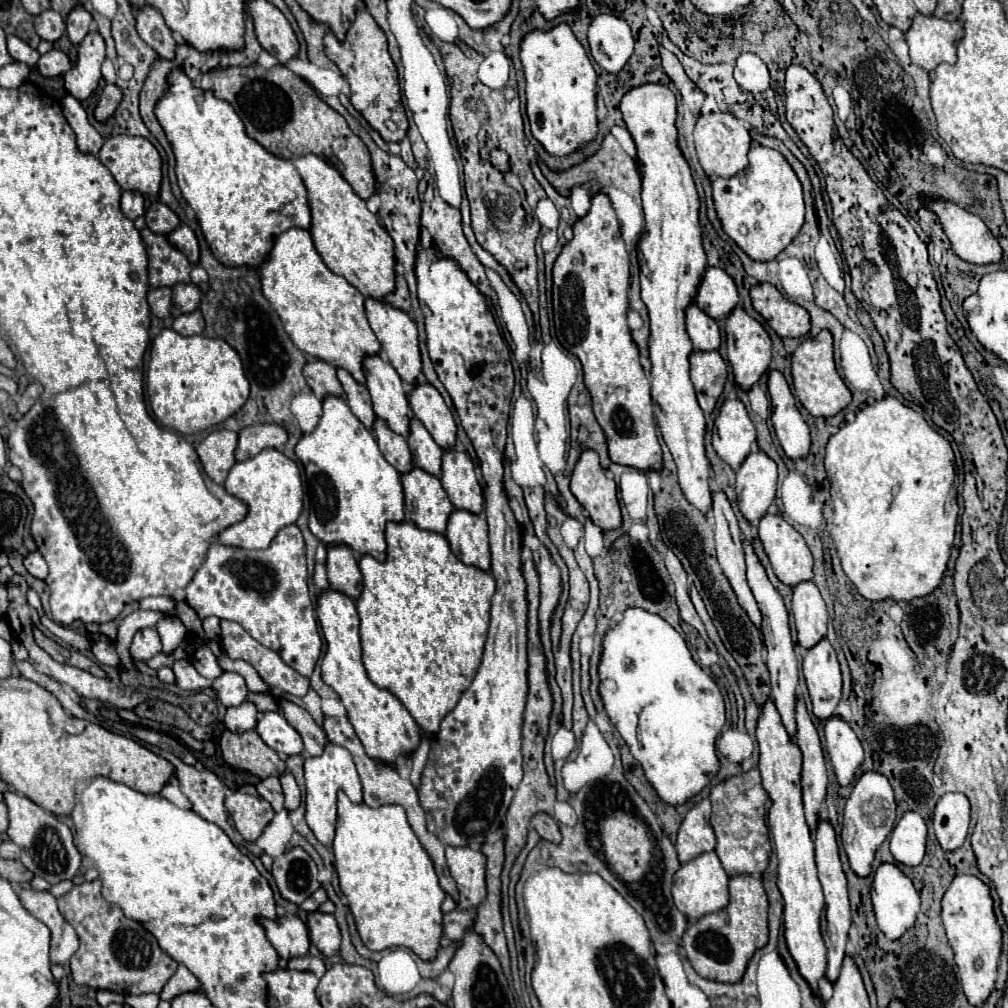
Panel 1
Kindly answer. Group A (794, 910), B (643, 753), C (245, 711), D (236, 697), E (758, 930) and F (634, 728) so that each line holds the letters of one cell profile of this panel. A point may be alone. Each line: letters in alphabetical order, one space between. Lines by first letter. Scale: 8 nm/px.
A
B F
C
D
E

